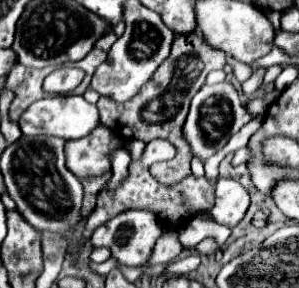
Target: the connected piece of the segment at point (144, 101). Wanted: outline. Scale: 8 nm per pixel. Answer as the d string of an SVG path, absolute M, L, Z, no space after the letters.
M197 33L187 35L187 37L177 35L173 41L171 55L155 71L153 79L147 85L143 85L141 93L135 95L135 99L131 99L127 103L115 103L109 97L101 97L97 101L101 125L109 127L113 133L117 133L125 139L139 139L143 143L149 143L153 139L171 141L177 149L177 155L171 161L153 165L151 175L155 175L155 179L159 179L159 183L163 183L167 187L175 185L175 183L183 181L187 175L191 175L191 167L189 167L191 151L189 151L189 145L181 137L181 127L187 117L189 103L191 103L195 91L199 91L199 87L203 87L207 73L213 69L223 69L223 67L225 67L223 51L215 51L209 45L205 45L201 41L201 35L197 35Z

